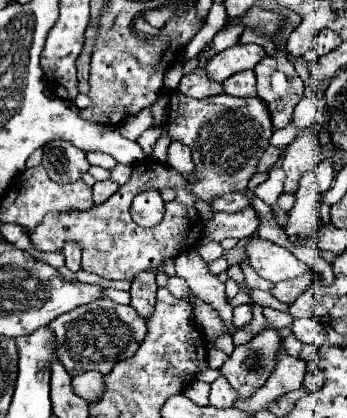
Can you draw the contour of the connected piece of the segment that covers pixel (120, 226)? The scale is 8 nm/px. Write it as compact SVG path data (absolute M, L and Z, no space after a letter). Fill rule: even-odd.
M152 158L134 164L130 180L118 188L110 200L100 206L92 206L88 210L72 210L72 212L52 212L44 216L38 228L32 232L32 246L44 252L62 252L66 242L76 242L82 250L82 270L98 274L106 280L132 280L142 270L158 270L166 258L176 258L186 246L194 244L202 236L202 220L194 206L196 196L188 192L186 178L176 174L170 166L156 162ZM174 188L176 200L166 204L166 214L162 224L154 228L140 228L130 218L132 198L142 190L162 190Z

